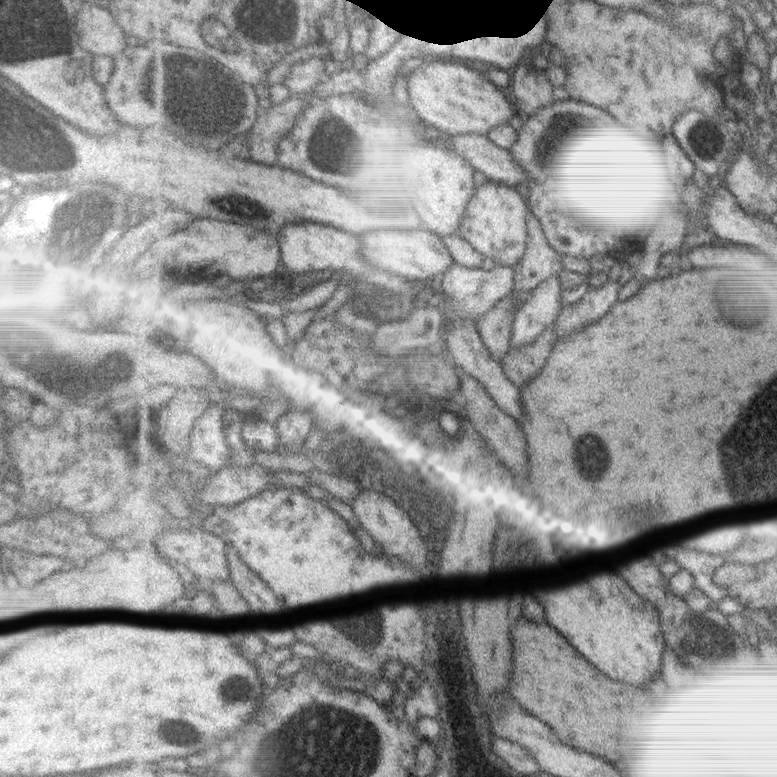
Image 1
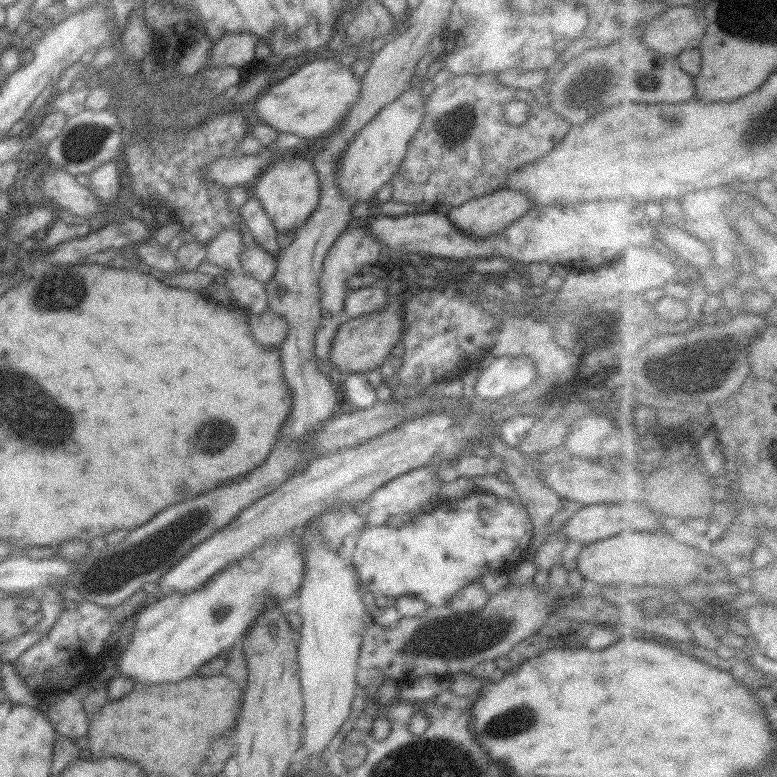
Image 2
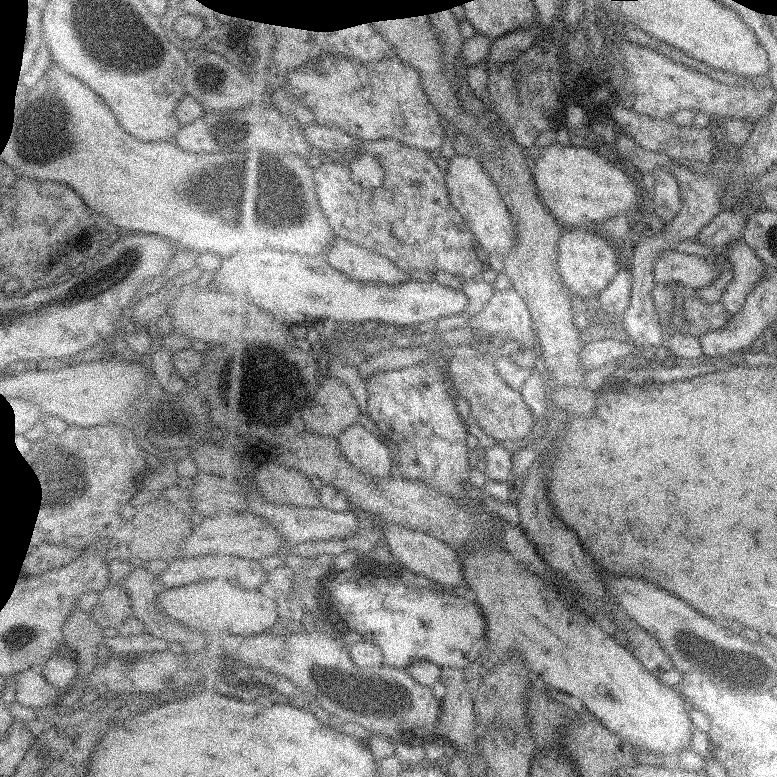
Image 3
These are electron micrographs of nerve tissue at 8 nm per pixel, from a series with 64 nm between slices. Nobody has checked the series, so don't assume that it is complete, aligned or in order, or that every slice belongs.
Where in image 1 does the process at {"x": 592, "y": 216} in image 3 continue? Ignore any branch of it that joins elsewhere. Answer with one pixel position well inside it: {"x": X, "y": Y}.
{"x": 451, "y": 99}

